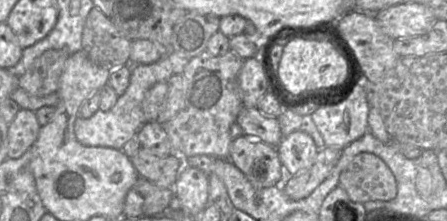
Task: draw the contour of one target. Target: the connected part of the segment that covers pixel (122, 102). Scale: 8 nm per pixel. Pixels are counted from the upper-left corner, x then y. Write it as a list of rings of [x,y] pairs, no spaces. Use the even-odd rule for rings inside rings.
[[[161,58],[153,64],[130,63],[129,66],[131,67],[129,86],[122,95],[119,95],[116,104],[108,111],[98,110],[89,118],[78,117],[76,119],[74,130],[76,138],[81,144],[121,150],[146,123],[143,101],[147,91],[156,83],[166,81],[174,74],[168,58]]]

